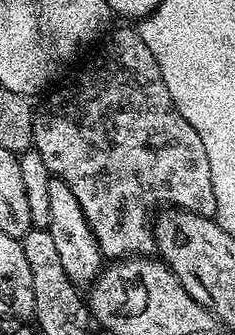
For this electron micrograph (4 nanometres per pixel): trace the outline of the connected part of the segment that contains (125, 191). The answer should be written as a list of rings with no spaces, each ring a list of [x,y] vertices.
[[[134,28],[117,30],[107,41],[107,57],[97,54],[84,67],[75,86],[64,91],[63,97],[36,108],[33,139],[33,147],[45,159],[47,168],[71,188],[77,203],[81,203],[87,222],[95,232],[100,254],[143,255],[152,248],[153,225],[150,220],[147,222],[147,209],[143,206],[146,197],[176,201],[179,204],[176,206],[187,211],[215,213],[213,179],[203,144],[189,119],[177,111],[169,87],[165,87],[161,79],[161,67],[157,67],[157,59],[153,59],[153,51],[145,47],[145,39],[141,39]]]

